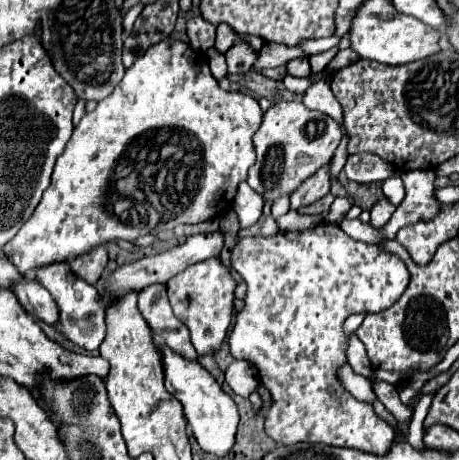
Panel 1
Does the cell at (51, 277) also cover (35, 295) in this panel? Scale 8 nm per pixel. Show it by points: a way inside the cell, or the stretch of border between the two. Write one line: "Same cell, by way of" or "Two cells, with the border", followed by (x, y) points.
Two cells, with the border (33, 276), (44, 289), (51, 293), (59, 307), (60, 320), (57, 327)

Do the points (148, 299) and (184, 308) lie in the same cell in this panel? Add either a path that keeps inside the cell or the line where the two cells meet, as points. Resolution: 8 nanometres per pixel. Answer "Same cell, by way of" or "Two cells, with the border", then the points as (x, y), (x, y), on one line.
Two cells, with the border (166, 285), (171, 308), (175, 316), (187, 327), (192, 345), (195, 347), (198, 356)

